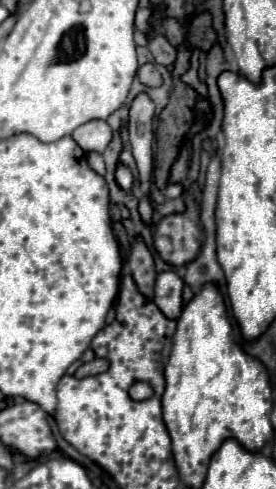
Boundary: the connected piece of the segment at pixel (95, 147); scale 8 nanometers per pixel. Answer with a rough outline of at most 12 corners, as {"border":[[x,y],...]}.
{"border":[[105,121],[73,131],[83,151],[103,153],[113,137]]}

